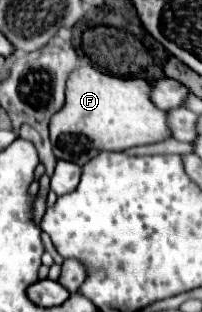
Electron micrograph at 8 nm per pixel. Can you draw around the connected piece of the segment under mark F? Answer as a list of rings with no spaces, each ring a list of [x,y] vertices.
[[[93,66],[75,68],[67,78],[65,106],[49,122],[53,154],[83,166],[103,150],[121,152],[169,138],[165,112],[151,102],[149,90],[151,86],[141,78],[117,78]]]

